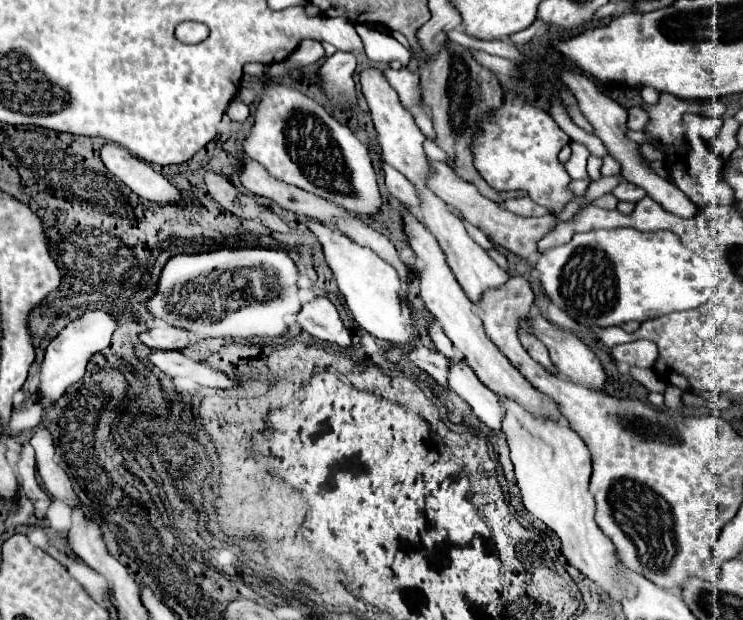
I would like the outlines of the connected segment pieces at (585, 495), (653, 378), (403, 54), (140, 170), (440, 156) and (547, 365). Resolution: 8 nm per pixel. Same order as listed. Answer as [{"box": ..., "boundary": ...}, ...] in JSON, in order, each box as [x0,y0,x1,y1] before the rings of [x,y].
[{"box":[498,396,634,604],"boundary":[[[506,396],[498,398],[506,410],[502,430],[510,446],[510,460],[514,464],[516,484],[520,488],[524,508],[556,532],[556,536],[562,540],[562,554],[566,562],[598,584],[610,596],[610,600],[620,604],[624,598],[634,598],[634,586],[618,584],[620,562],[614,542],[598,528],[594,520],[594,496],[590,496],[588,490],[592,474],[588,446],[568,426],[558,424],[558,420],[538,420],[536,416],[530,416],[522,404]]]},{"box":[630,368,666,392],"boundary":[[[630,368],[630,374],[634,380],[638,380],[640,384],[644,384],[648,390],[654,392],[664,392],[666,384],[664,380],[654,372],[654,370],[642,370],[642,368]]]},{"box":[356,24,410,68],"boundary":[[[358,24],[356,28],[358,28],[358,34],[360,34],[362,42],[364,42],[365,53],[371,62],[390,63],[398,60],[404,68],[408,66],[410,50],[404,48],[396,38],[392,38],[392,36],[388,36],[384,32],[372,30],[366,24]]]},{"box":[100,142,180,204],"boundary":[[[108,142],[100,148],[100,158],[104,166],[140,198],[158,204],[172,204],[180,200],[180,192],[160,172],[132,156],[126,148]]]},{"box":[424,140,448,163],"boundary":[[[426,140],[426,142],[424,142],[424,150],[426,150],[426,155],[430,160],[440,161],[443,163],[448,162],[447,154],[432,142],[432,140]]]},{"box":[518,320,558,374],"boundary":[[[522,320],[520,326],[518,326],[518,338],[520,338],[522,346],[526,348],[526,352],[528,352],[544,370],[548,370],[550,374],[558,374],[558,370],[554,368],[554,364],[552,364],[552,360],[550,360],[550,356],[548,356],[546,346],[544,346],[540,340],[536,340],[534,336],[524,334],[524,328],[526,328],[524,324],[526,324],[526,320]]]}]

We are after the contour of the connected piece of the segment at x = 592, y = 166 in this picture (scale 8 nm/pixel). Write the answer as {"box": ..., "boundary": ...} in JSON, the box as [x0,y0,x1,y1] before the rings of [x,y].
{"box":[587,156,603,180],"boundary":[[[590,156],[587,163],[587,171],[591,180],[598,180],[601,177],[601,167],[603,161],[601,158]]]}

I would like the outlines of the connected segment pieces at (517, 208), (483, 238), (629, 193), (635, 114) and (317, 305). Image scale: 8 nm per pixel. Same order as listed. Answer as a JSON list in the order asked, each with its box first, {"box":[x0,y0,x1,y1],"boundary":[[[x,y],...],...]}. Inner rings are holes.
[{"box":[502,198,550,217],"boundary":[[[520,198],[520,200],[506,200],[502,204],[504,208],[510,208],[512,214],[518,214],[522,217],[539,217],[550,214],[550,211],[546,208],[542,208],[538,204],[534,204],[530,198]]]},{"box":[462,220,493,250],"boundary":[[[462,220],[464,222],[464,226],[466,226],[466,230],[468,230],[468,234],[470,234],[470,238],[476,242],[476,244],[480,244],[484,250],[493,249],[492,241],[482,232],[482,230],[478,230],[476,226],[472,226],[470,222],[466,222],[466,220]]]},{"box":[614,180,646,202],"boundary":[[[622,180],[616,190],[614,190],[618,200],[626,200],[626,202],[638,202],[646,196],[646,192],[642,192],[642,188],[638,188],[636,184],[630,184],[628,180]]]},{"box":[628,106,648,130],"boundary":[[[634,106],[628,110],[628,128],[630,130],[644,130],[642,126],[648,124],[648,116],[640,106]]]},{"box":[298,296,352,346],"boundary":[[[326,296],[304,304],[298,314],[298,322],[314,338],[334,342],[338,346],[352,346],[350,332],[344,328],[334,304]]]}]

